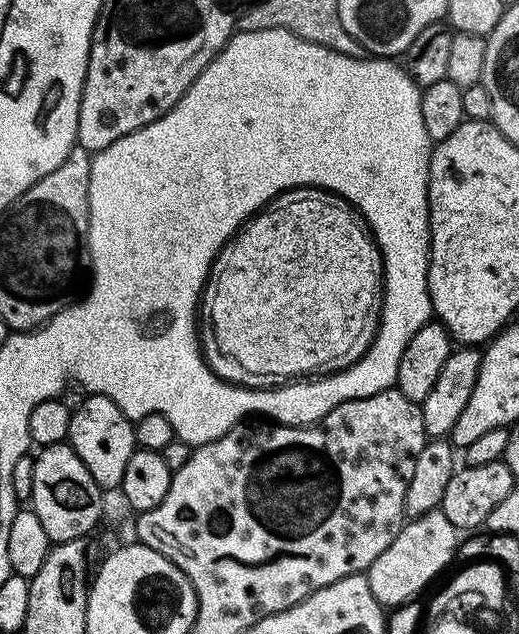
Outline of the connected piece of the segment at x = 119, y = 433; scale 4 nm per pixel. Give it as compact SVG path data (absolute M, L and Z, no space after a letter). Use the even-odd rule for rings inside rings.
M87 393L85 397L78 407L73 407L68 445L84 460L84 468L92 472L92 480L103 491L117 491L124 480L124 468L128 468L128 460L132 460L136 449L134 422L108 396Z

